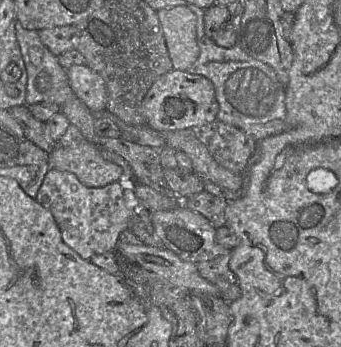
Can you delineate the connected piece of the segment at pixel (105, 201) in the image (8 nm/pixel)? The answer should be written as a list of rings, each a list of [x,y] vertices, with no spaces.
[[[49,168],[35,200],[52,213],[62,240],[81,258],[89,260],[94,255],[115,251],[119,235],[135,217],[136,212],[125,203],[125,184],[117,181],[104,187],[86,187],[73,173]]]

